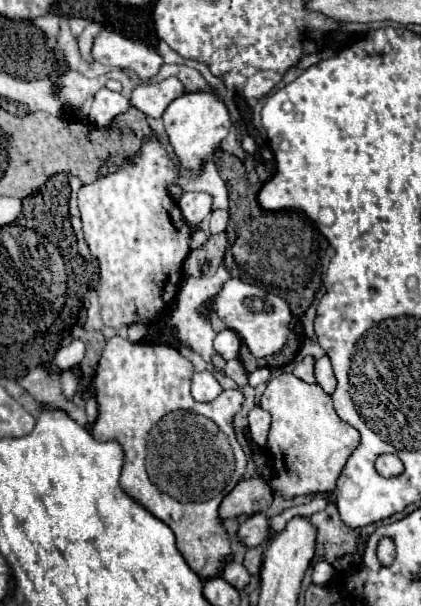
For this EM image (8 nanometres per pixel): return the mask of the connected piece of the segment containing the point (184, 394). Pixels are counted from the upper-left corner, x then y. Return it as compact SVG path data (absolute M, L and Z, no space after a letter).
M114 336L104 346L92 376L92 392L98 402L98 418L94 422L92 436L100 442L120 442L124 450L120 476L122 490L172 528L176 546L184 554L188 566L206 580L224 568L230 554L230 540L222 528L222 520L218 518L218 506L246 470L246 454L242 452L232 426L232 416L240 410L244 396L240 390L224 390L214 402L196 402L190 396L192 374L192 364L172 346L132 344L122 336Z

